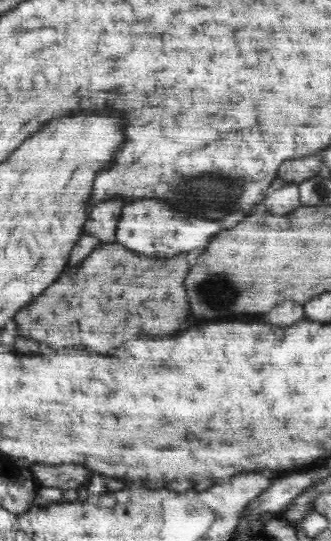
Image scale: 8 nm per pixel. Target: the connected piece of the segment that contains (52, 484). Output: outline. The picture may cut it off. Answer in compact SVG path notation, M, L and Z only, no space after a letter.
M32 463L30 469L33 471L37 482L49 488L61 488L72 495L79 487L86 486L90 480L91 472L79 464L49 464Z

